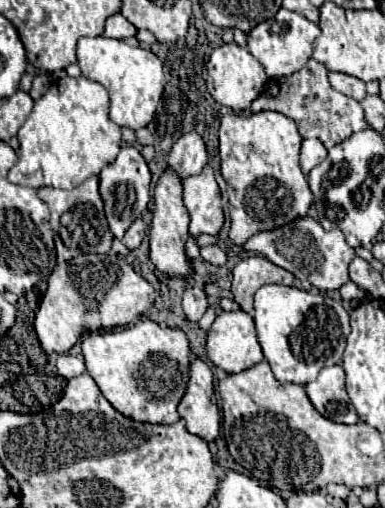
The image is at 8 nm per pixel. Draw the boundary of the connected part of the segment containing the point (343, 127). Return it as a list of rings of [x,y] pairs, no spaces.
[[[311,57],[301,71],[297,71],[289,77],[269,79],[265,91],[251,103],[249,111],[251,113],[279,111],[297,123],[303,139],[317,137],[317,139],[321,139],[321,143],[327,149],[331,149],[335,143],[347,139],[351,133],[365,129],[367,123],[365,123],[363,109],[361,109],[359,101],[331,89],[329,81],[327,81],[327,73],[329,73],[327,67]]]

